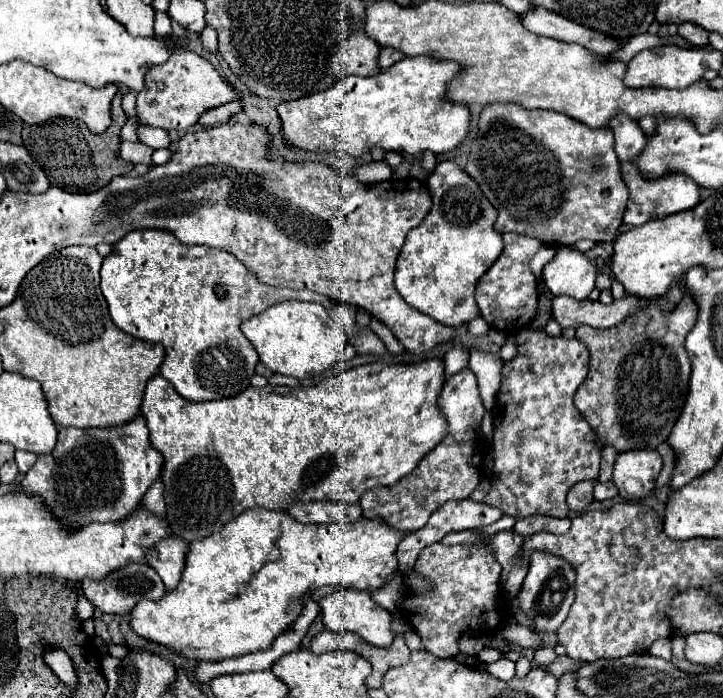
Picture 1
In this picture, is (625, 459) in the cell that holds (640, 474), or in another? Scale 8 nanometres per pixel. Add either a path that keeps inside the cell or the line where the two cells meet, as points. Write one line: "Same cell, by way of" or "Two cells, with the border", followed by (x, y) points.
Same cell, by way of (633, 468)

